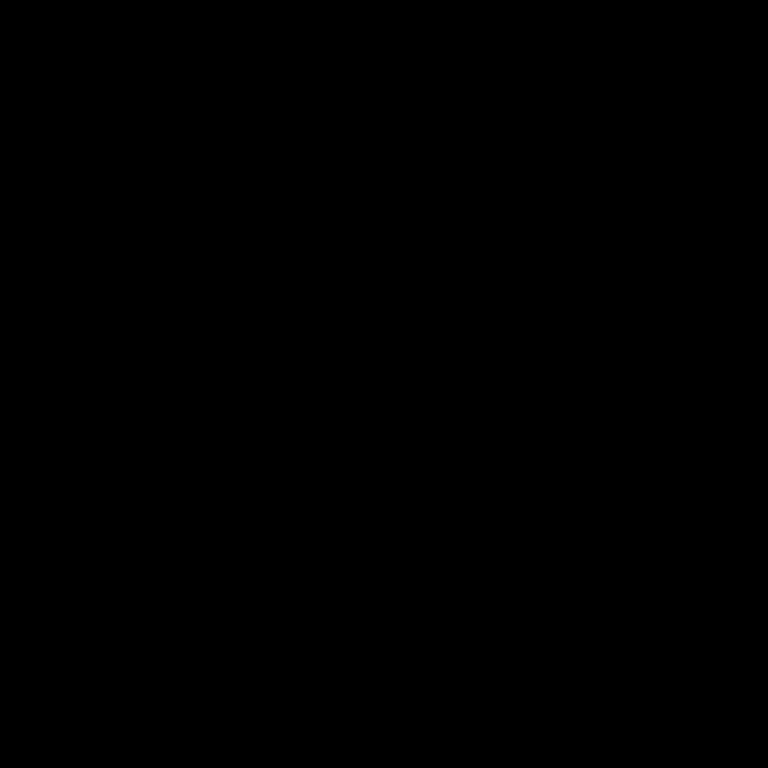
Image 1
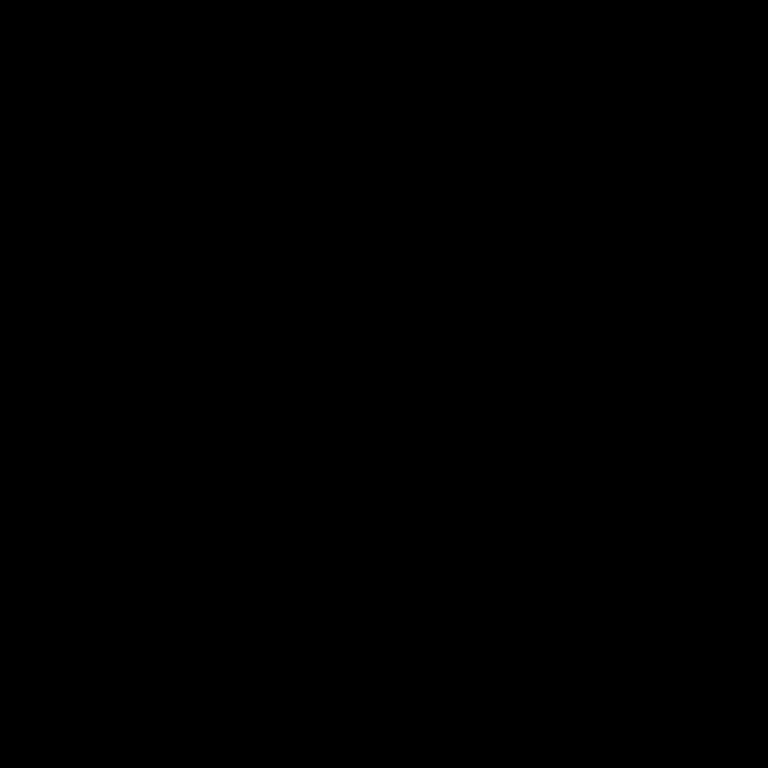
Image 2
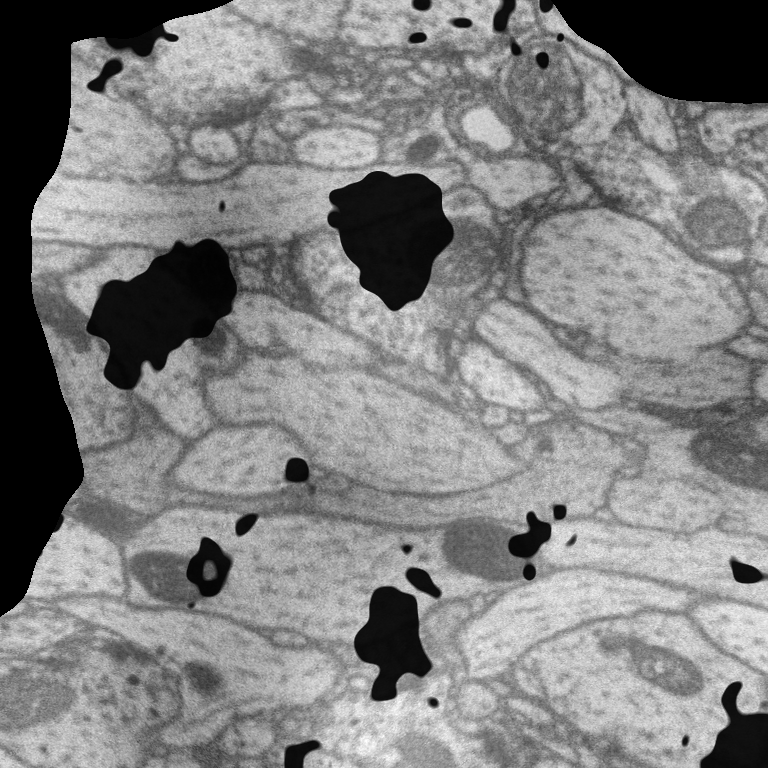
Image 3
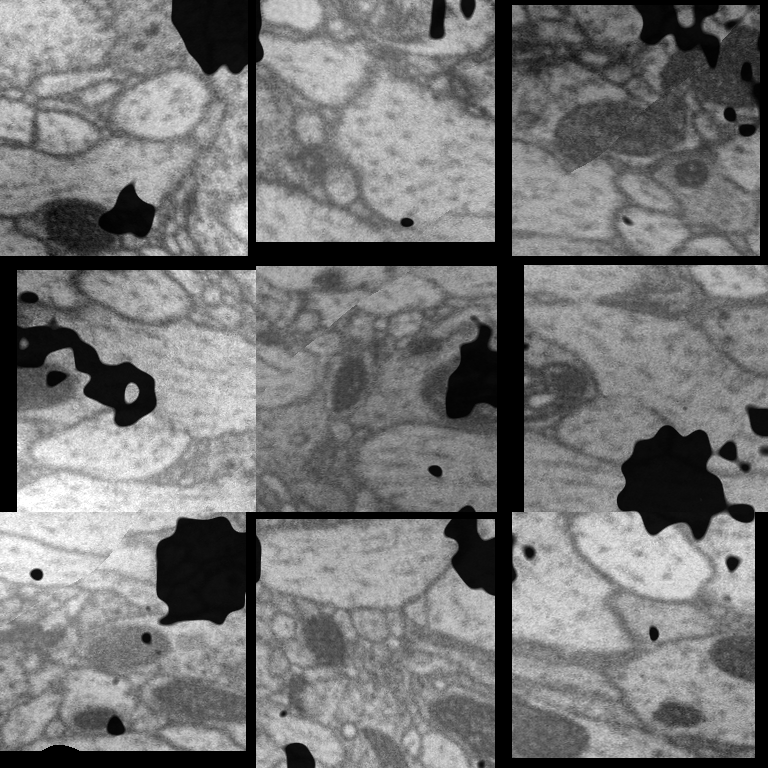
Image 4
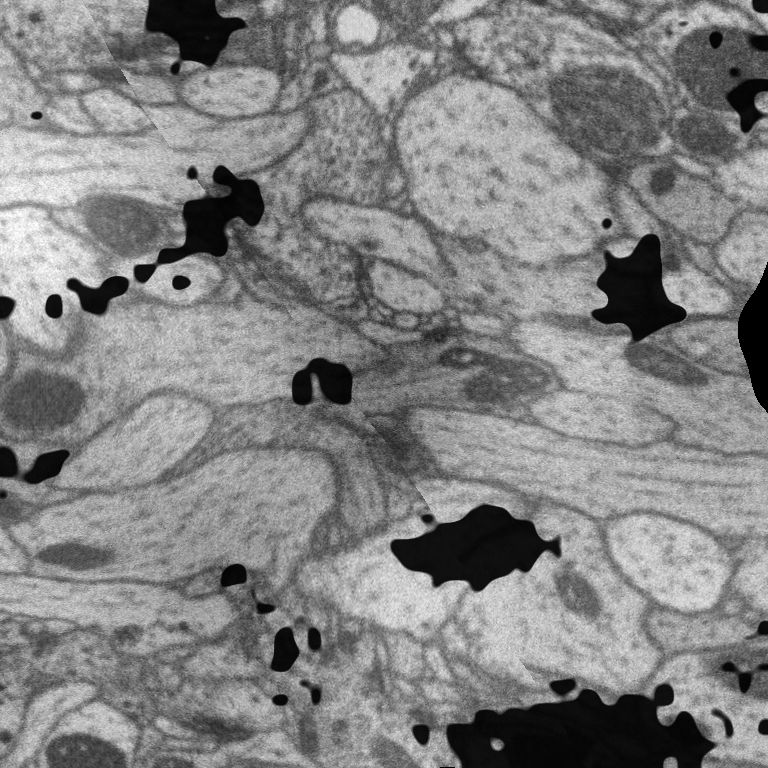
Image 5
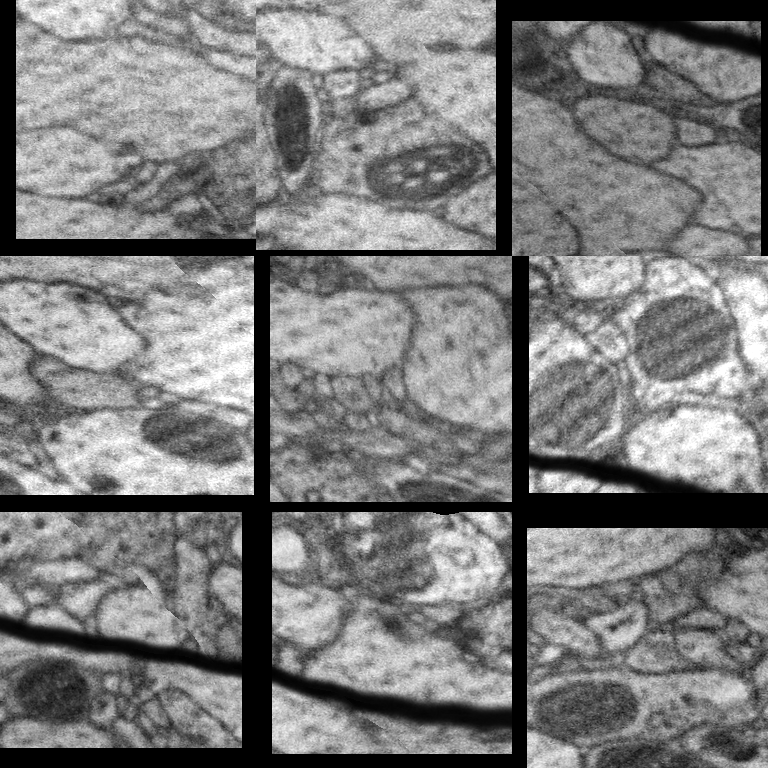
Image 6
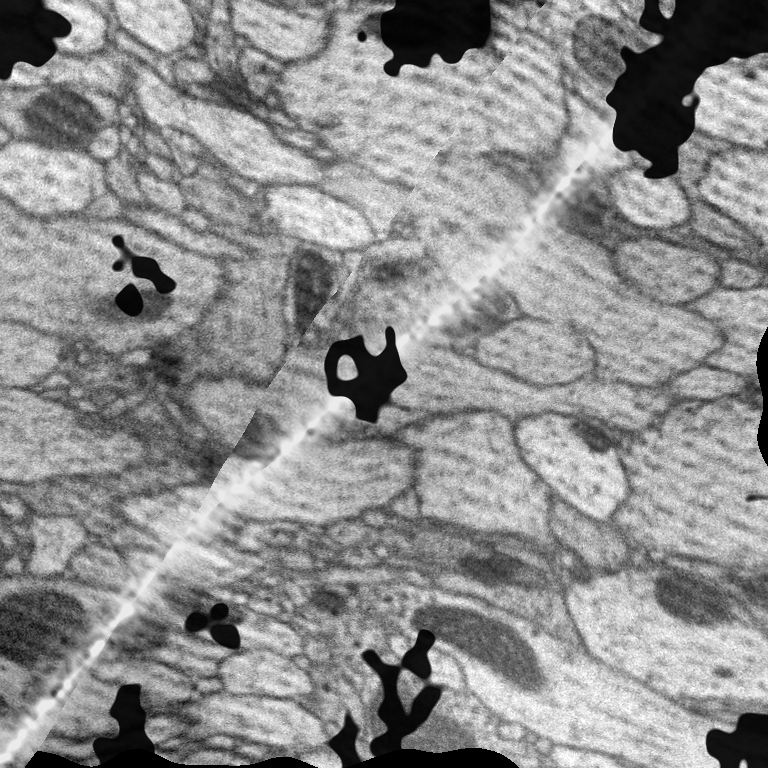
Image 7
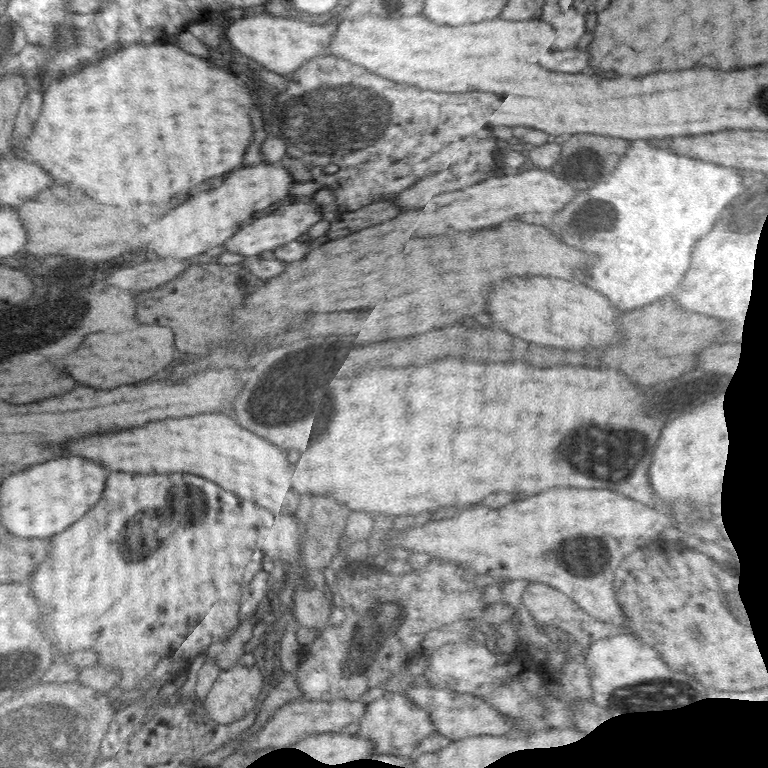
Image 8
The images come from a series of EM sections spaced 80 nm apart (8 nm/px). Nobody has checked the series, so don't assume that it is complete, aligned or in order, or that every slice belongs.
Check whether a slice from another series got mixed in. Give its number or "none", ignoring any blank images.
none

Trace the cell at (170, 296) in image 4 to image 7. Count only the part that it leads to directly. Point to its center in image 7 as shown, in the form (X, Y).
(47, 182)

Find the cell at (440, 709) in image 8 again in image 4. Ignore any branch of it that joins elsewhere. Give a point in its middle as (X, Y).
(202, 740)

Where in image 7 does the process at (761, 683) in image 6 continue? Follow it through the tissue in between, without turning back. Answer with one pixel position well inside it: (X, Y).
(255, 535)

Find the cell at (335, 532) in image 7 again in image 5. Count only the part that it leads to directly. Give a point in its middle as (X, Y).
(405, 656)

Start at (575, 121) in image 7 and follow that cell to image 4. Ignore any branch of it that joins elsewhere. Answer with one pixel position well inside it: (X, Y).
(644, 193)

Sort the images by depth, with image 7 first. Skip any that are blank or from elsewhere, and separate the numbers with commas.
7, 6, 4, 5, 3, 8

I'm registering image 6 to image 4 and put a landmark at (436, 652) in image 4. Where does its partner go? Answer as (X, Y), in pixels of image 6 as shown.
(422, 438)

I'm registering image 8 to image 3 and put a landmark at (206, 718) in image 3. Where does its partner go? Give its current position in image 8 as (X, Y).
(590, 594)

